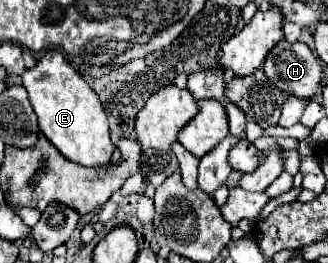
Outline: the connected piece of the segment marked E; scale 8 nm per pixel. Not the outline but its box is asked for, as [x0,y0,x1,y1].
[21,52,115,168]

